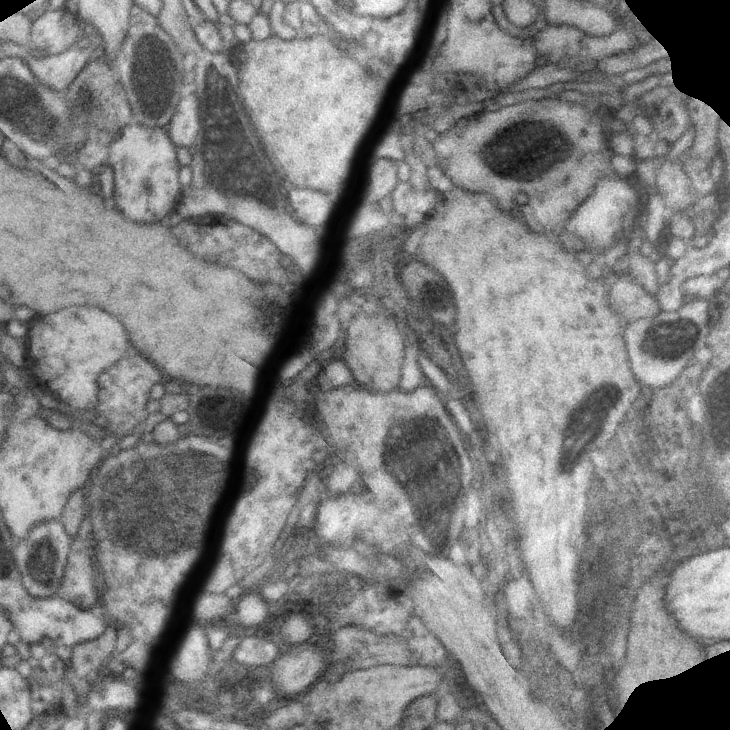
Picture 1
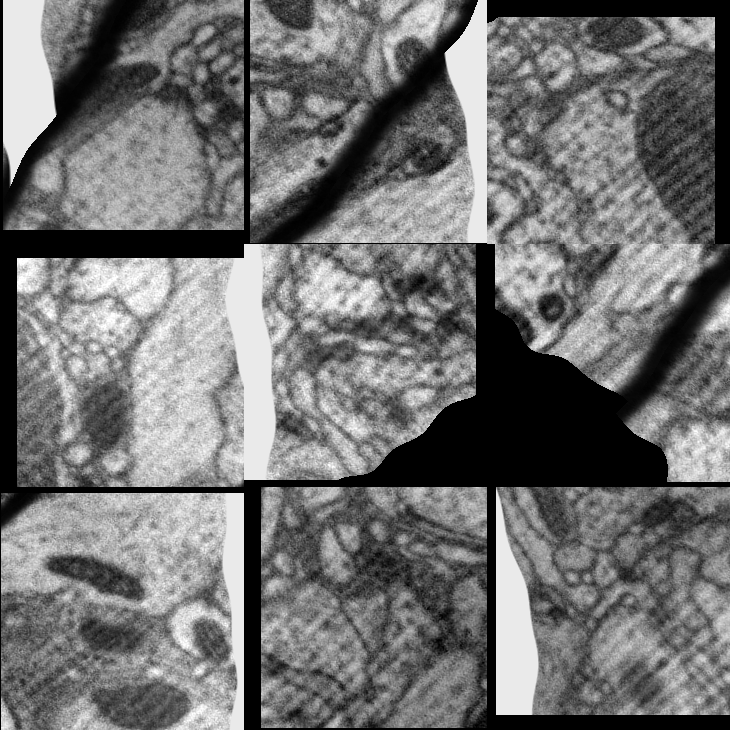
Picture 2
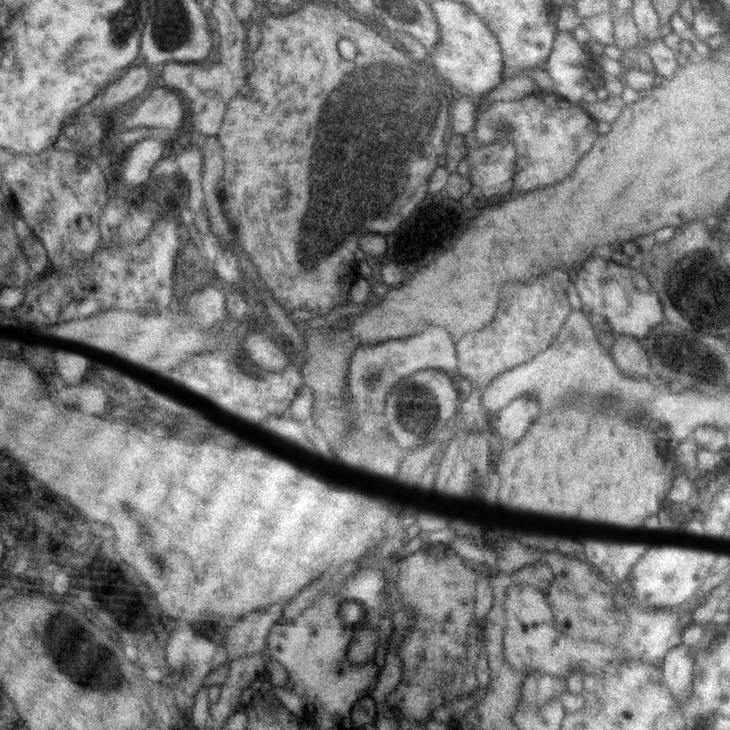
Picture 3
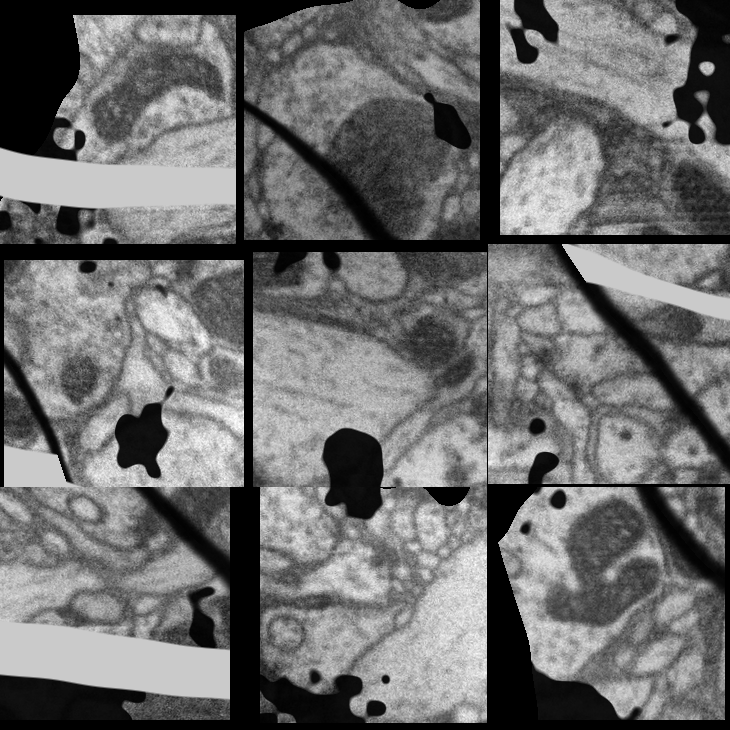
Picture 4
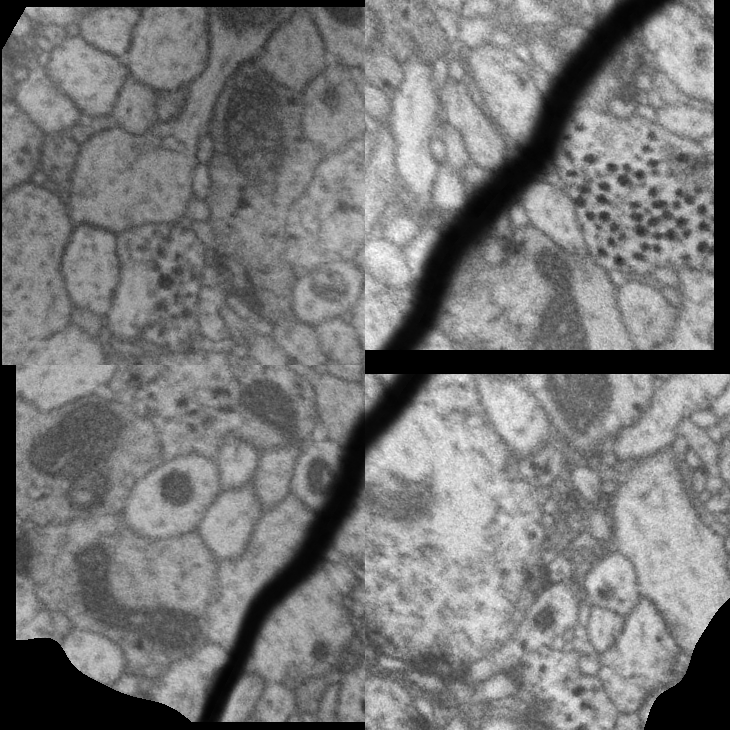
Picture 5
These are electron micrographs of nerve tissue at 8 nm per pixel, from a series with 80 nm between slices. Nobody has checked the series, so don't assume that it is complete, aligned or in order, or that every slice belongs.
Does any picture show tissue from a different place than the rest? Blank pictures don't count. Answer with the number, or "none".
5

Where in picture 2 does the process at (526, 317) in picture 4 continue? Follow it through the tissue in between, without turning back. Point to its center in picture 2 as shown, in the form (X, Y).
(575, 557)

